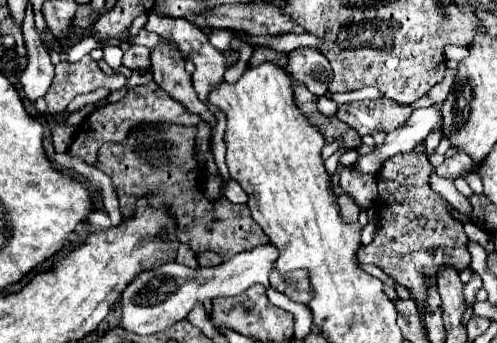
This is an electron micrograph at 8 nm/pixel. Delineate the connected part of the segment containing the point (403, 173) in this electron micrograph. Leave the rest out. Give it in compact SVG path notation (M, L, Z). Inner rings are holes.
M400 154L392 156L376 174L378 200L378 228L374 242L358 250L358 262L374 264L382 268L398 284L410 288L420 314L426 302L426 276L436 276L438 268L452 264L462 272L470 264L470 252L466 248L466 234L462 222L450 216L446 200L436 194L428 184L432 166L426 154Z

